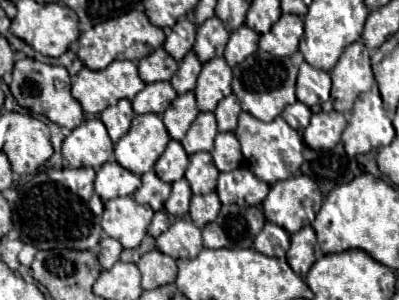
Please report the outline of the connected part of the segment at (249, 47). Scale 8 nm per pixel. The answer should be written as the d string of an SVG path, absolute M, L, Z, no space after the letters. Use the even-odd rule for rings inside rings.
M240 26L238 30L234 30L230 34L230 40L224 50L226 62L230 66L236 66L242 60L246 60L250 54L254 54L258 50L258 40L260 40L260 36L248 26Z

